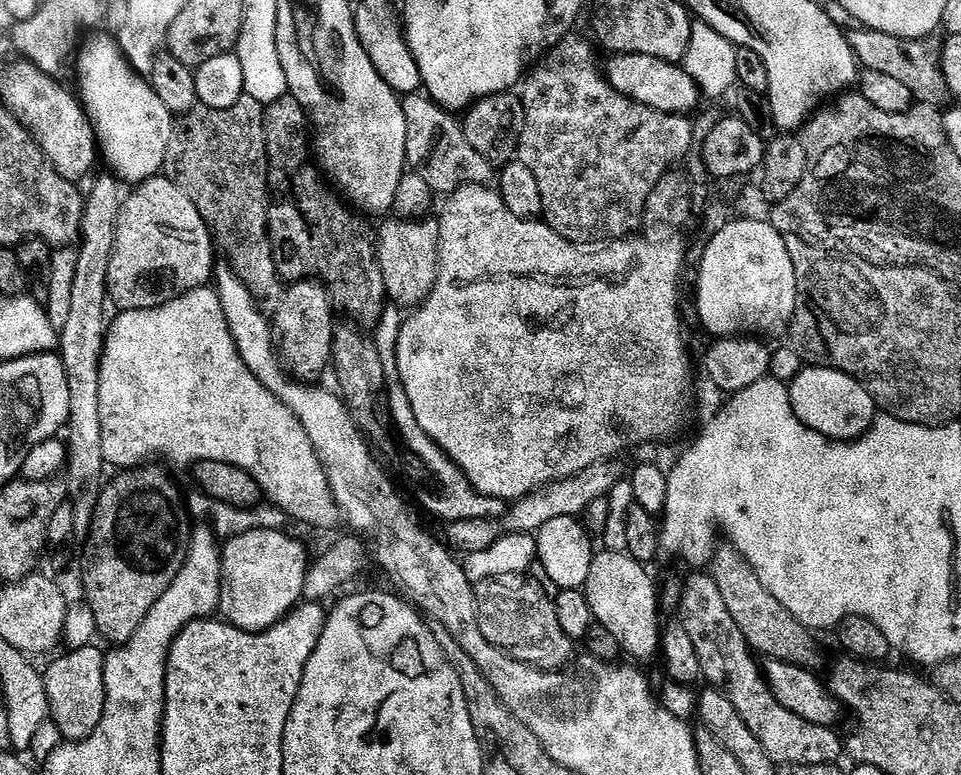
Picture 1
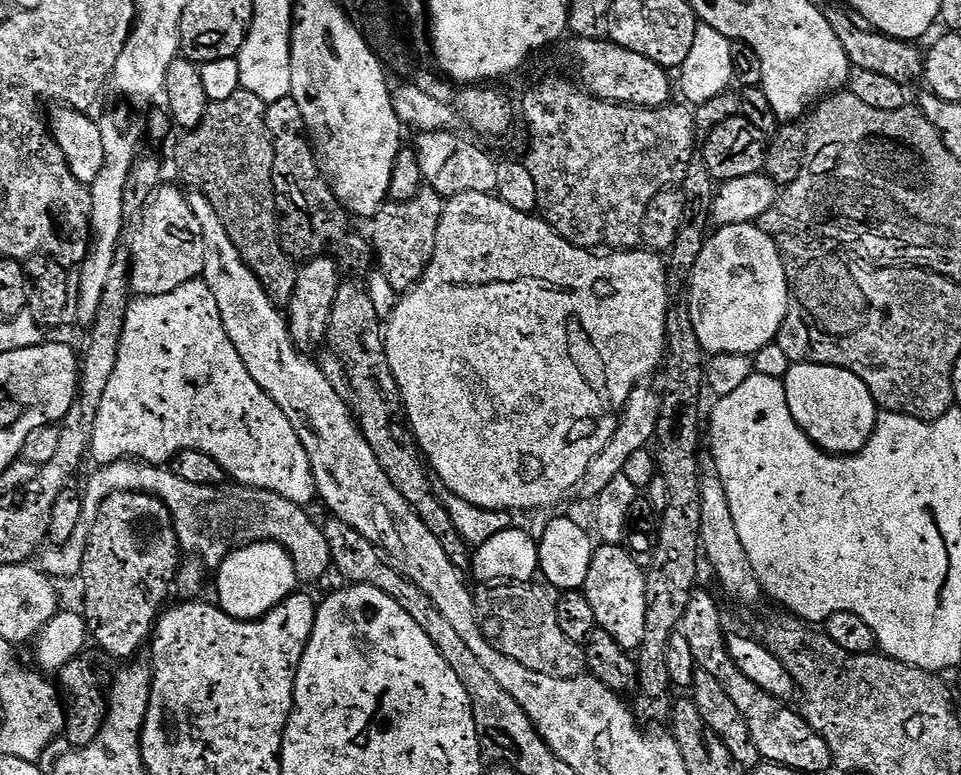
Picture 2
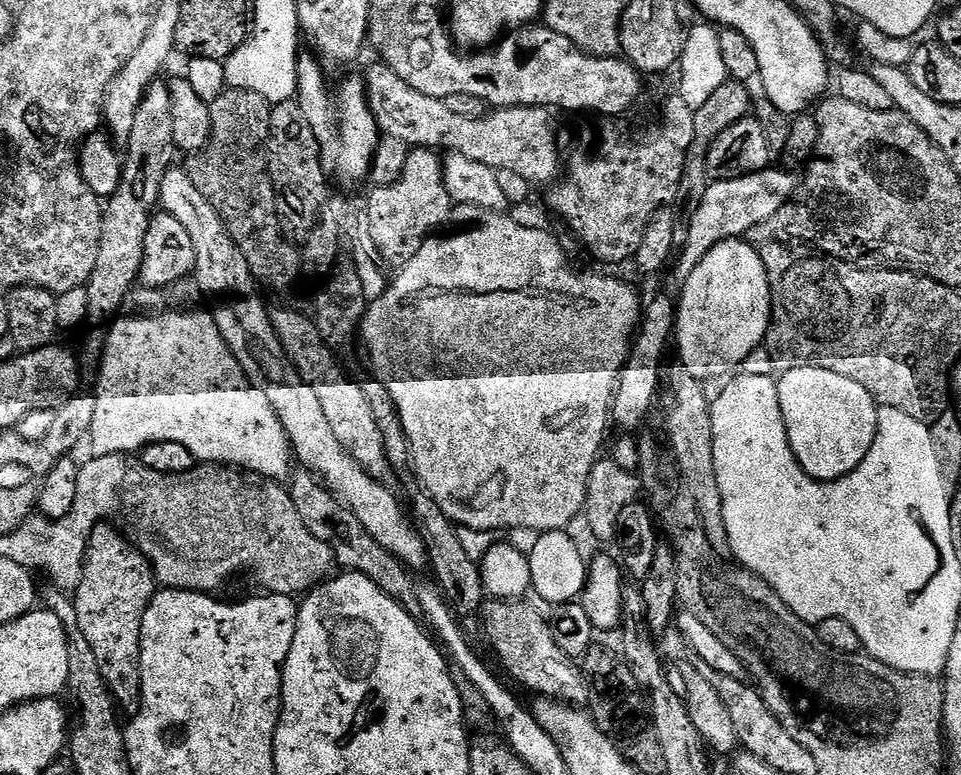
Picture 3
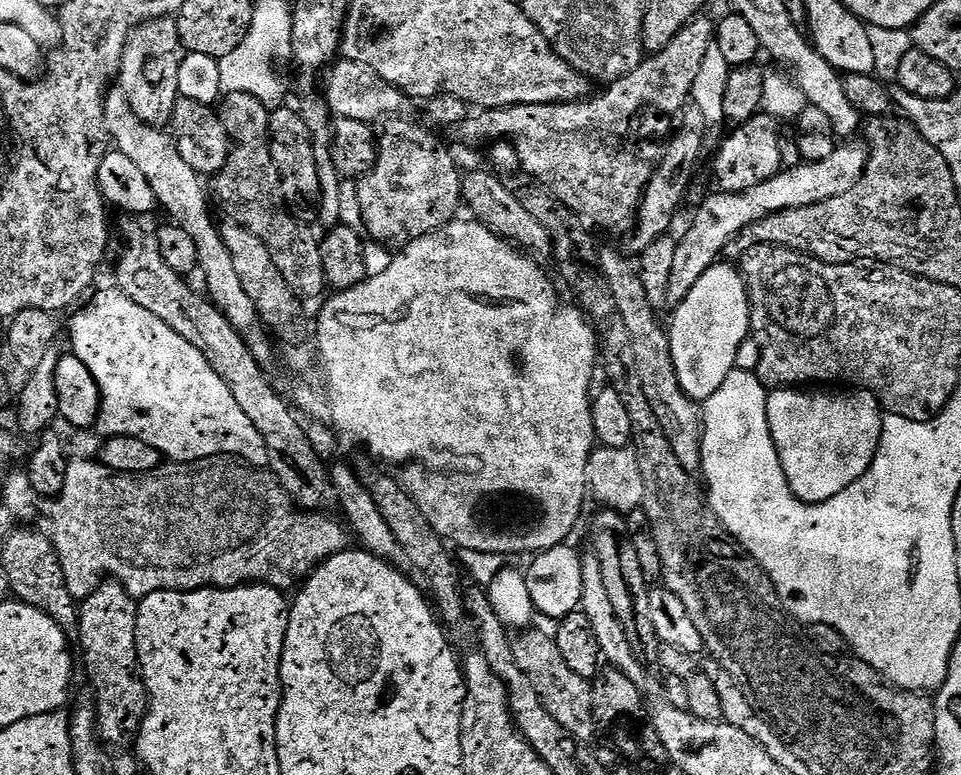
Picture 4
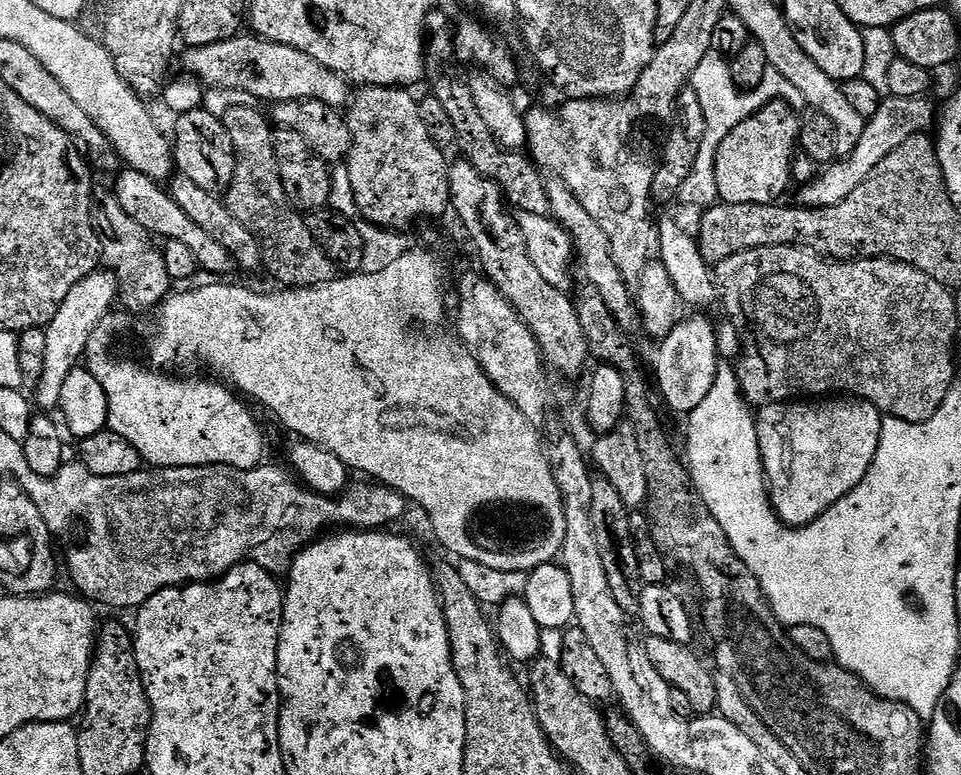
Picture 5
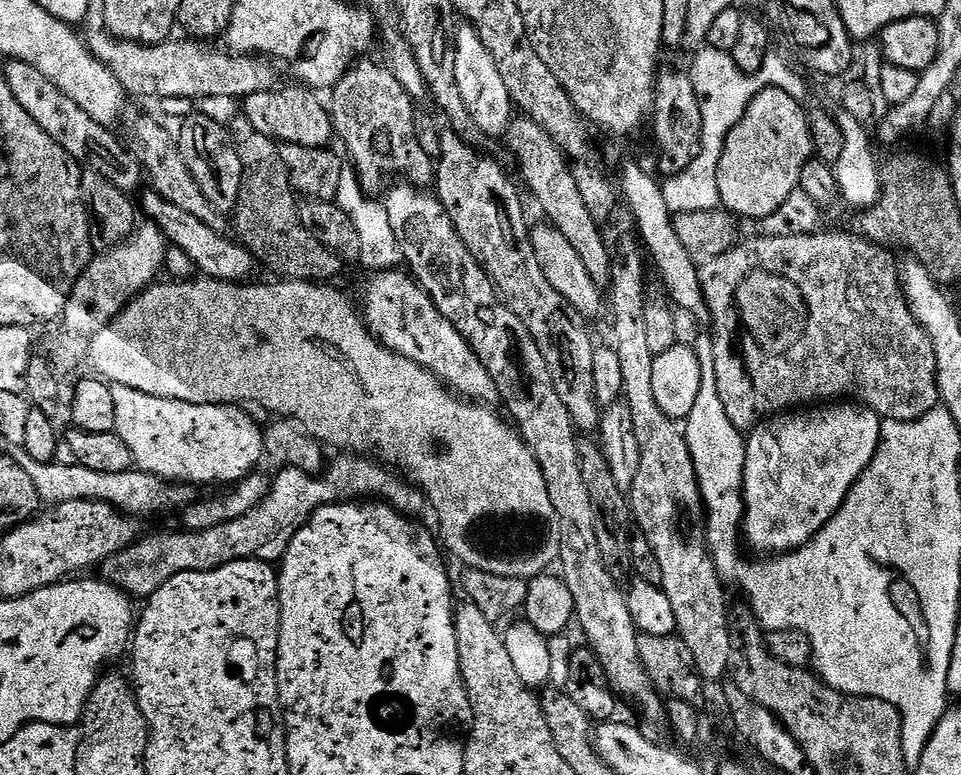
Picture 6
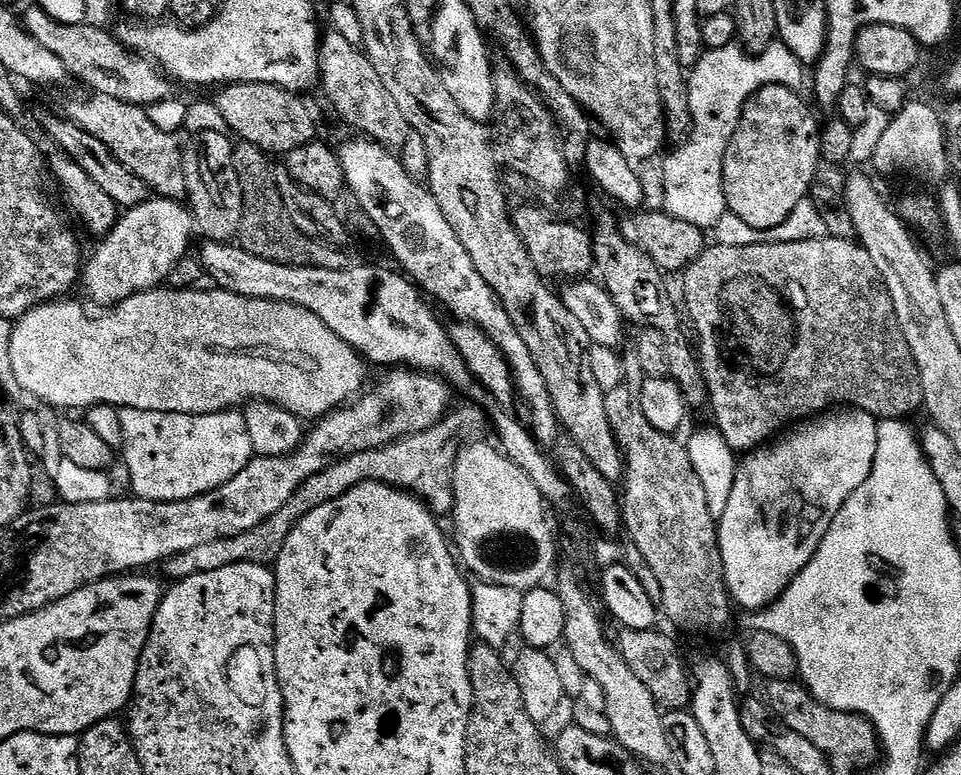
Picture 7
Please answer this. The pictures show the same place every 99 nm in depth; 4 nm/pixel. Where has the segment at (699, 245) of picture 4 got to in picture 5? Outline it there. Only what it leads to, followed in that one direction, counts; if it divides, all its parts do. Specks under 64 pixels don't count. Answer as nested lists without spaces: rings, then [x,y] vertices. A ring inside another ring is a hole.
[[[891,95],[887,99],[881,99],[878,114],[874,114],[865,123],[862,142],[858,142],[856,149],[849,156],[837,159],[827,165],[814,183],[803,185],[803,203],[810,208],[829,208],[838,206],[846,198],[850,198],[850,194],[854,194],[854,190],[858,190],[858,186],[862,186],[862,182],[866,182],[866,178],[870,178],[870,174],[878,166],[878,162],[882,162],[882,158],[886,158],[886,154],[894,154],[894,150],[898,150],[898,146],[902,146],[902,142],[927,133],[933,127],[938,108],[930,101],[931,99],[923,96],[898,98]]]

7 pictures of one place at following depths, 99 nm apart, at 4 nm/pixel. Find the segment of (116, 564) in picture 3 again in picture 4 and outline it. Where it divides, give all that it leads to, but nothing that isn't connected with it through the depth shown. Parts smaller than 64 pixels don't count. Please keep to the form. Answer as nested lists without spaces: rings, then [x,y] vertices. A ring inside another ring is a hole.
[[[104,582],[96,592],[90,594],[79,605],[80,638],[78,647],[84,651],[84,668],[88,671],[90,691],[96,702],[95,731],[105,745],[124,744],[133,739],[140,730],[140,723],[148,713],[148,689],[140,675],[140,659],[136,653],[136,610],[137,601],[133,593],[119,582]]]

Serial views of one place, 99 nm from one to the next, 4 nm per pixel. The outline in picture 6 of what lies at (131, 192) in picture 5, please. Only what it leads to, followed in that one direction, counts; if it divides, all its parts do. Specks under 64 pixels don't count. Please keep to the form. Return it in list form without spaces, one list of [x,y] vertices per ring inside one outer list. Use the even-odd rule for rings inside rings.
[[[145,191],[146,194],[138,200],[138,208],[144,212],[151,223],[156,224],[162,230],[162,234],[167,238],[169,245],[178,250],[186,250],[186,255],[190,257],[190,262],[194,262],[197,273],[203,274],[209,280],[221,282],[244,282],[249,279],[254,265],[254,257],[247,248],[235,239],[227,240],[229,237],[223,232],[210,230],[194,214],[186,214],[186,210],[178,210],[174,202],[166,202],[156,192]]]

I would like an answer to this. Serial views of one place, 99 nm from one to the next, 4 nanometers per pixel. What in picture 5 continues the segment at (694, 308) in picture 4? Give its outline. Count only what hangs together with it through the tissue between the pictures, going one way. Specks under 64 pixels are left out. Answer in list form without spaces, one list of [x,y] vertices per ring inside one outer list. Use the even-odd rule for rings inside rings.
[[[696,316],[693,320],[681,319],[680,324],[674,326],[672,333],[659,341],[660,353],[656,356],[656,368],[660,371],[664,396],[674,411],[681,414],[690,413],[702,403],[706,394],[710,394],[710,386],[714,386],[718,367],[716,335],[713,322],[711,324],[710,321]]]

